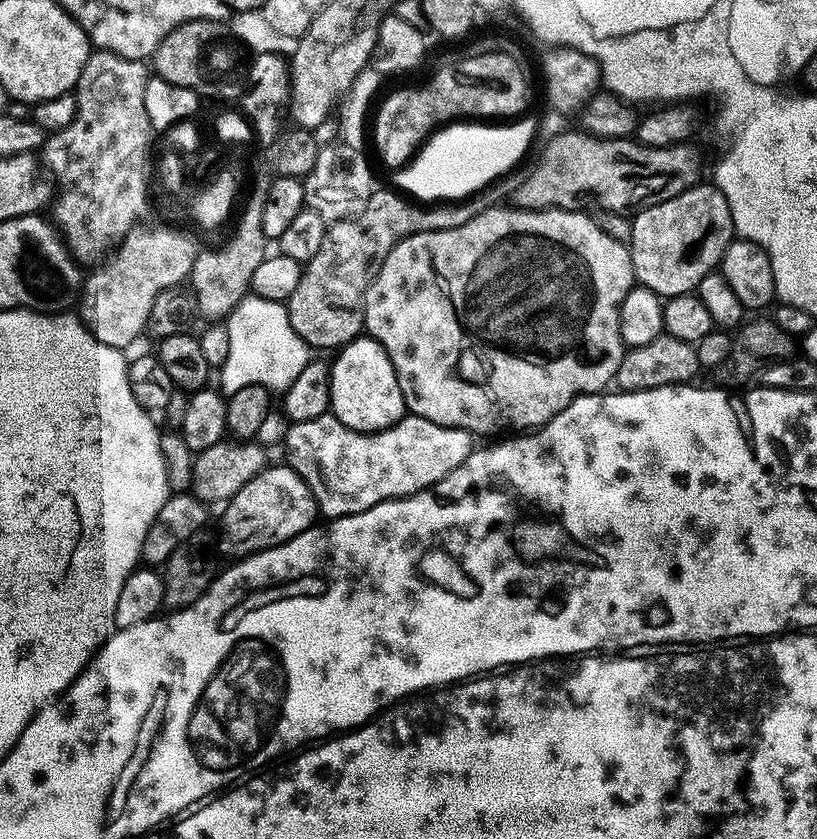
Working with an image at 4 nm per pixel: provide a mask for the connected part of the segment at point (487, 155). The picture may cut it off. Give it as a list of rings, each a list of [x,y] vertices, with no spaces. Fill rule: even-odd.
[[[524,119],[496,123],[453,122],[433,132],[420,151],[395,173],[395,187],[420,202],[459,202],[471,197],[499,181],[503,172],[510,171],[527,154],[536,124]]]

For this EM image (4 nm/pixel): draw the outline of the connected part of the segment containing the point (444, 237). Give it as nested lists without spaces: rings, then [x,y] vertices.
[[[515,206],[504,207],[487,208],[485,212],[478,214],[478,218],[470,218],[470,222],[464,223],[463,226],[454,226],[454,230],[419,232],[413,236],[408,236],[402,242],[398,242],[398,246],[394,246],[394,250],[390,250],[390,254],[386,254],[386,262],[382,262],[378,274],[370,282],[370,286],[366,290],[366,298],[364,299],[364,327],[367,335],[371,336],[373,340],[377,340],[386,350],[386,354],[394,366],[394,374],[398,378],[398,386],[402,390],[405,409],[411,415],[426,418],[438,426],[461,428],[475,434],[477,437],[492,436],[495,432],[506,431],[507,428],[516,428],[512,430],[535,430],[549,424],[558,413],[566,410],[566,406],[570,406],[570,402],[574,402],[579,396],[603,393],[607,389],[604,387],[607,384],[611,385],[615,381],[618,374],[618,366],[622,362],[626,351],[626,345],[620,333],[620,303],[624,301],[628,291],[634,287],[634,281],[636,280],[636,275],[632,269],[632,254],[629,245],[610,238],[610,234],[606,234],[592,221],[591,215],[587,211],[569,210],[566,208],[542,208],[537,210],[535,208],[518,208]]]

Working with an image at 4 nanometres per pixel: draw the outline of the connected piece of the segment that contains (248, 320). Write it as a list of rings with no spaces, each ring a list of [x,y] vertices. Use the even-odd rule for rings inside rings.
[[[249,294],[226,317],[226,323],[230,334],[230,354],[226,354],[226,362],[218,369],[225,393],[237,392],[242,390],[242,386],[251,384],[261,384],[269,390],[287,390],[310,363],[308,344],[298,338],[294,326],[290,326],[288,309],[281,301]]]

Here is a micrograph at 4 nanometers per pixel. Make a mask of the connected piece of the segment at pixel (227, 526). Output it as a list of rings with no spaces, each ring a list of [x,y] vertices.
[[[287,466],[272,467],[264,467],[223,505],[224,536],[228,539],[229,546],[240,552],[236,554],[251,554],[264,552],[267,548],[277,548],[279,544],[293,540],[317,523],[318,509],[310,486],[306,486],[306,482],[294,469]]]

